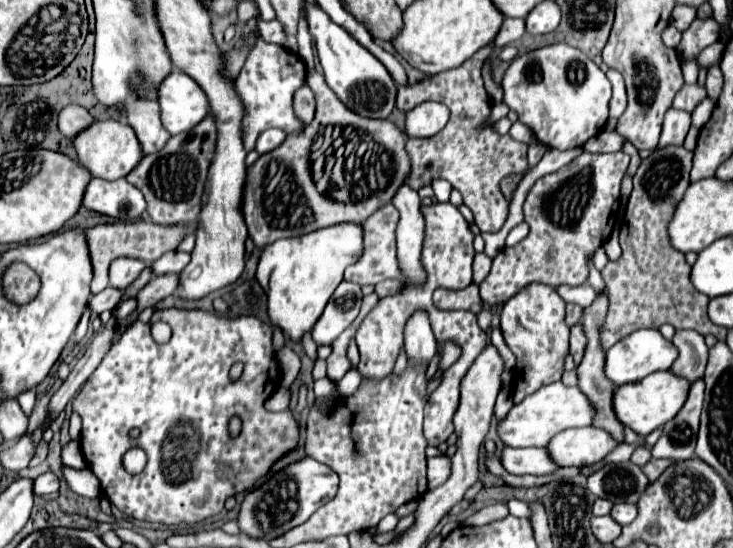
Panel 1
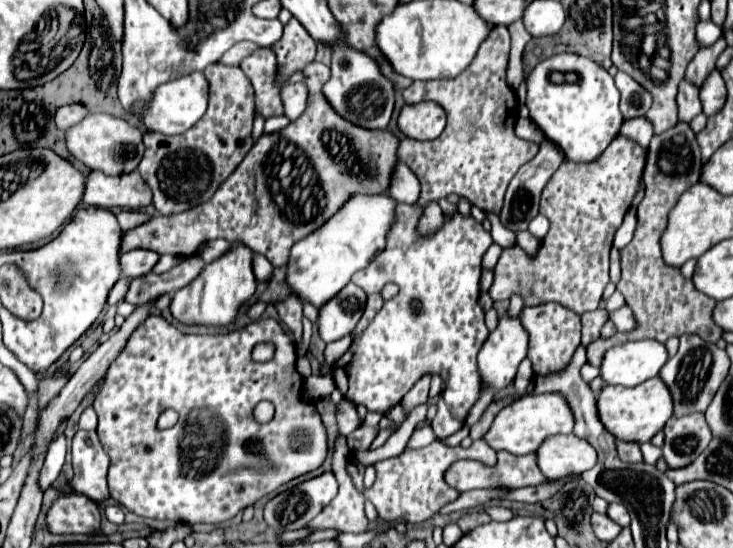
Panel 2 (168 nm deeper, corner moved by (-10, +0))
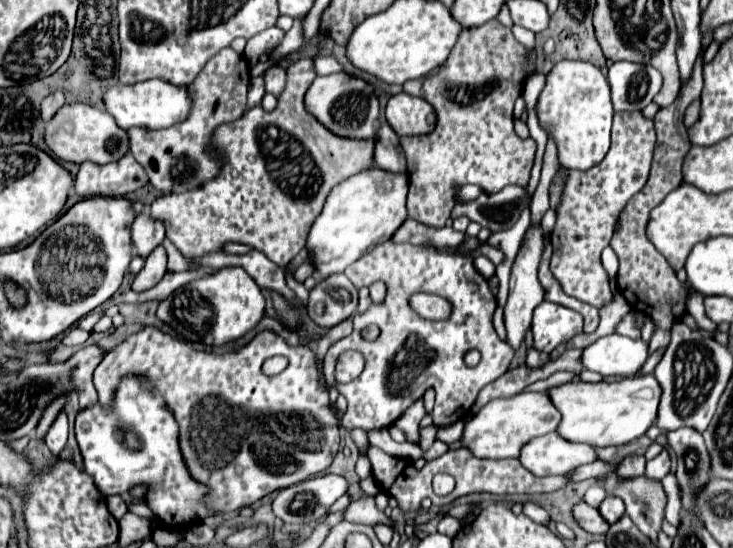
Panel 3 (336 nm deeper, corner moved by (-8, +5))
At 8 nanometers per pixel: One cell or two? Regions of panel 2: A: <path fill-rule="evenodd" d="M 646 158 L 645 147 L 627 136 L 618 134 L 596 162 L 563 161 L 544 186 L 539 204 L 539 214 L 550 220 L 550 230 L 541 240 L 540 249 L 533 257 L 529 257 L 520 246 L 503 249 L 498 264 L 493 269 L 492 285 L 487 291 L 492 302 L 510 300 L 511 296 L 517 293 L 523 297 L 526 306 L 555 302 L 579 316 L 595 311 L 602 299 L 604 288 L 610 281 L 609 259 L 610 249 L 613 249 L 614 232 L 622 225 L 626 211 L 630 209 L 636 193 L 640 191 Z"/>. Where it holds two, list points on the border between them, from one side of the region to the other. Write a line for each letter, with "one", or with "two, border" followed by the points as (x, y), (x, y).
A: one

